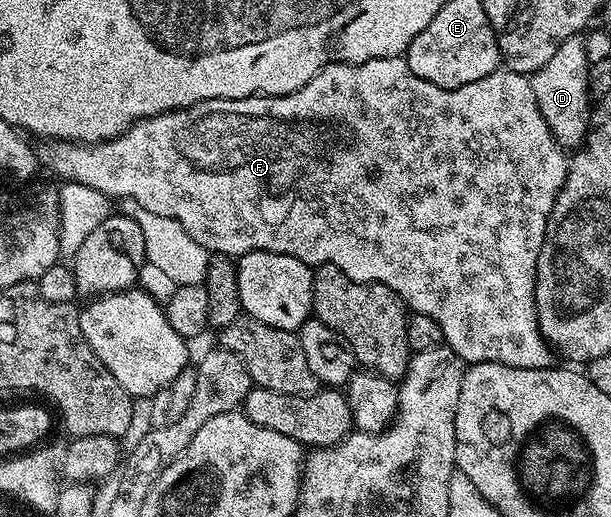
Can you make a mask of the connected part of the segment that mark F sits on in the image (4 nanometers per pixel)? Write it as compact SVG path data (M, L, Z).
M400 55L386 59L372 59L366 63L328 63L319 74L311 77L311 81L307 81L307 85L303 85L298 91L292 91L286 95L248 95L242 99L207 99L193 104L192 107L183 107L180 111L165 111L162 115L153 115L150 119L139 119L136 123L132 123L123 134L116 135L113 139L106 139L104 143L46 142L45 148L40 148L39 159L44 166L46 163L55 174L62 175L60 177L62 180L91 185L91 189L99 189L99 193L108 195L117 201L134 199L151 213L174 218L183 229L187 229L187 233L191 233L191 237L195 237L195 241L199 241L199 245L203 245L214 256L240 257L249 251L270 251L280 255L290 255L310 265L333 263L339 269L343 269L343 273L347 273L347 277L355 283L387 285L401 298L401 302L410 312L431 317L431 321L439 321L439 329L443 329L443 337L445 338L444 346L450 347L460 359L465 360L466 364L502 363L519 369L539 369L550 366L549 351L551 352L551 347L545 342L537 324L537 306L535 305L537 262L539 261L539 253L543 249L543 237L547 229L549 214L555 205L557 194L561 192L561 186L565 184L570 160L567 158L566 148L557 142L547 125L547 121L543 121L543 113L539 113L539 105L535 101L535 93L531 89L529 81L530 76L521 75L518 71L498 69L495 73L491 73L479 81L471 81L471 85L463 85L459 89L443 89L439 85L431 85L431 81L423 81L423 77L415 77L415 73L409 71L409 62Z

